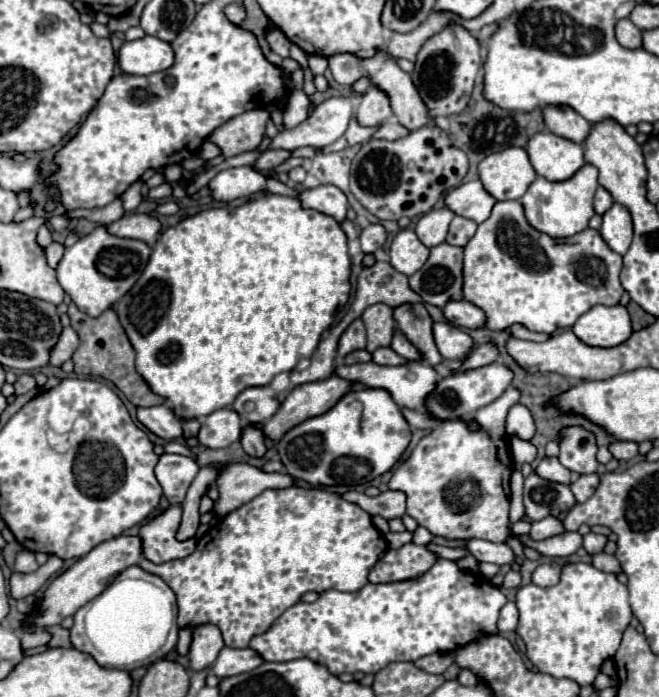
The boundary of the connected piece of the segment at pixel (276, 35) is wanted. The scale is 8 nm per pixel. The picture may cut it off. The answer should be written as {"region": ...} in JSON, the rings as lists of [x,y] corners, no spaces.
{"region":[[[276,28],[274,32],[268,34],[268,42],[270,42],[270,48],[280,54],[282,58],[288,58],[288,48],[290,48],[290,40]]]}

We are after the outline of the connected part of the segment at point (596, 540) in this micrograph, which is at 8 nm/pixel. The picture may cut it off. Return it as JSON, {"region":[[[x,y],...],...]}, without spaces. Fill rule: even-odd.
{"region":[[[586,534],[584,536],[584,548],[586,548],[586,552],[588,554],[598,554],[598,552],[602,552],[604,550],[604,546],[606,546],[606,542],[608,542],[608,538],[606,536],[600,536],[600,534]]]}

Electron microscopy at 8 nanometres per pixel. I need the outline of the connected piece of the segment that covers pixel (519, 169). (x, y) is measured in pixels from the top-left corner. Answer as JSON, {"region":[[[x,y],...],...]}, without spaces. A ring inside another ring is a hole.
{"region":[[[506,148],[506,152],[486,156],[478,164],[478,172],[480,182],[496,200],[520,200],[536,178],[524,148]]]}

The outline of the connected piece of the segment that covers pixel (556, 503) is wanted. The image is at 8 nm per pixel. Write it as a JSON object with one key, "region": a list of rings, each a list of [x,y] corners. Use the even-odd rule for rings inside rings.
{"region":[[[534,472],[524,480],[524,506],[530,520],[542,520],[546,516],[562,518],[574,504],[576,498],[566,484],[542,480]]]}

